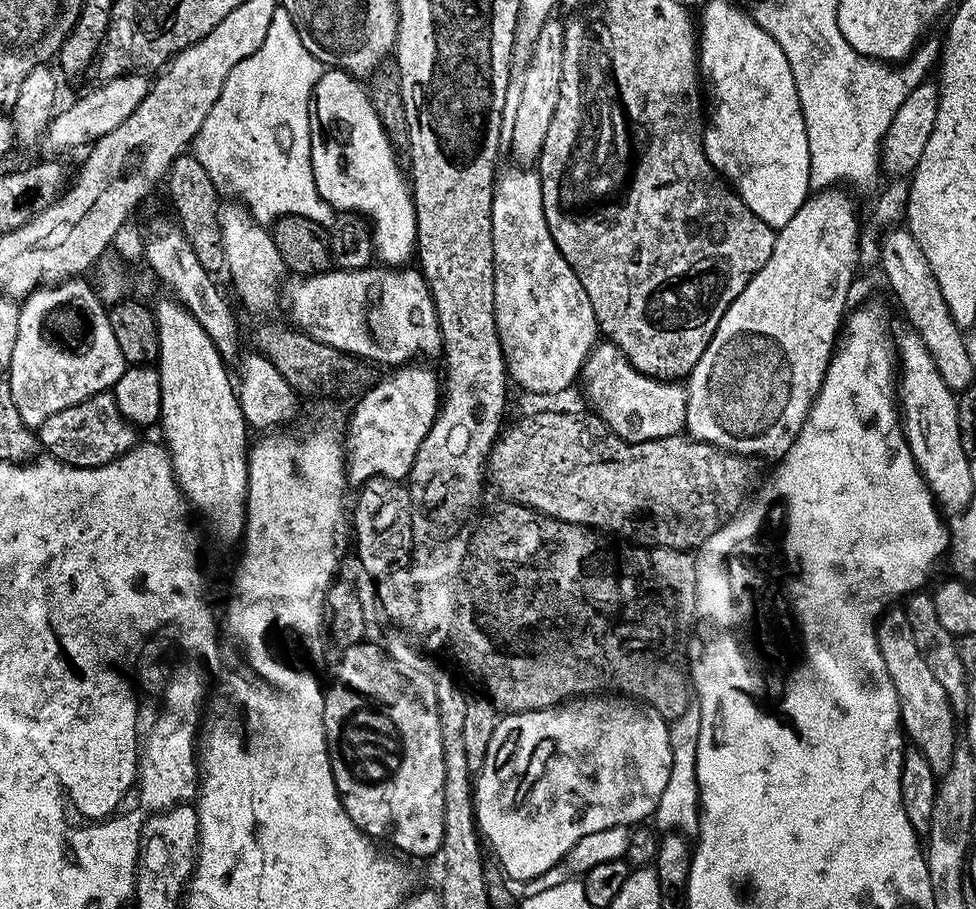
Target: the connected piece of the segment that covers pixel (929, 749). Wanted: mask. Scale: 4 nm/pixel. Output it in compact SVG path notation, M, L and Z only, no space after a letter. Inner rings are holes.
M900 628L892 637L887 637L883 645L884 660L888 663L888 673L894 682L894 690L900 703L900 723L907 739L926 758L933 771L943 774L951 764L952 755L958 741L954 707L948 701L947 690L934 676L928 661L928 653L921 638L915 631Z

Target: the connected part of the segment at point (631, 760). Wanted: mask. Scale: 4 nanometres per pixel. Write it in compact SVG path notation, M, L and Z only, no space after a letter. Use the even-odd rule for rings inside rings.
M589 694L583 698L573 698L563 704L557 704L554 708L543 708L537 712L513 711L509 715L500 719L494 730L494 738L490 738L490 750L486 750L482 770L475 773L472 790L476 830L483 843L487 847L488 844L492 847L497 860L495 863L509 881L532 880L535 876L550 871L559 860L561 863L567 857L569 850L578 842L582 842L582 838L586 838L586 834L595 834L597 830L610 830L610 826L628 828L639 820L646 818L648 820L656 811L659 798L666 787L666 782L669 781L671 768L669 721L665 720L662 714L658 714L658 710L619 694Z

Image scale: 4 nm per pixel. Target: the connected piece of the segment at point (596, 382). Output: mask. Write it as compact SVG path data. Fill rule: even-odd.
M604 342L593 347L582 372L584 392L593 410L608 423L609 430L613 432L611 435L617 441L642 444L671 435L668 430L668 412L660 412L660 400L656 400L656 396L648 396L651 378L633 368L611 343Z

